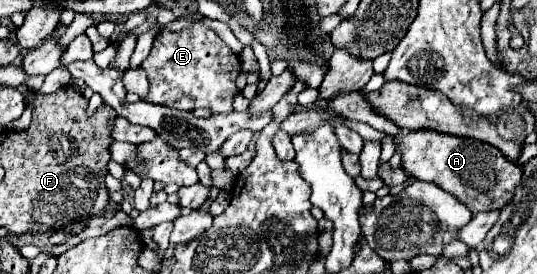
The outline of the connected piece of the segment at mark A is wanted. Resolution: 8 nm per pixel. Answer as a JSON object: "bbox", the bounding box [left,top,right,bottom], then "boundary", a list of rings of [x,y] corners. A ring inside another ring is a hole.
{"bbox":[395,131,521,213],"boundary":[[[411,131],[395,135],[395,143],[397,151],[403,153],[403,169],[407,173],[439,185],[443,191],[455,195],[471,213],[501,211],[501,207],[513,199],[515,187],[521,183],[521,167],[507,161],[497,147],[483,141],[437,131]]]}

